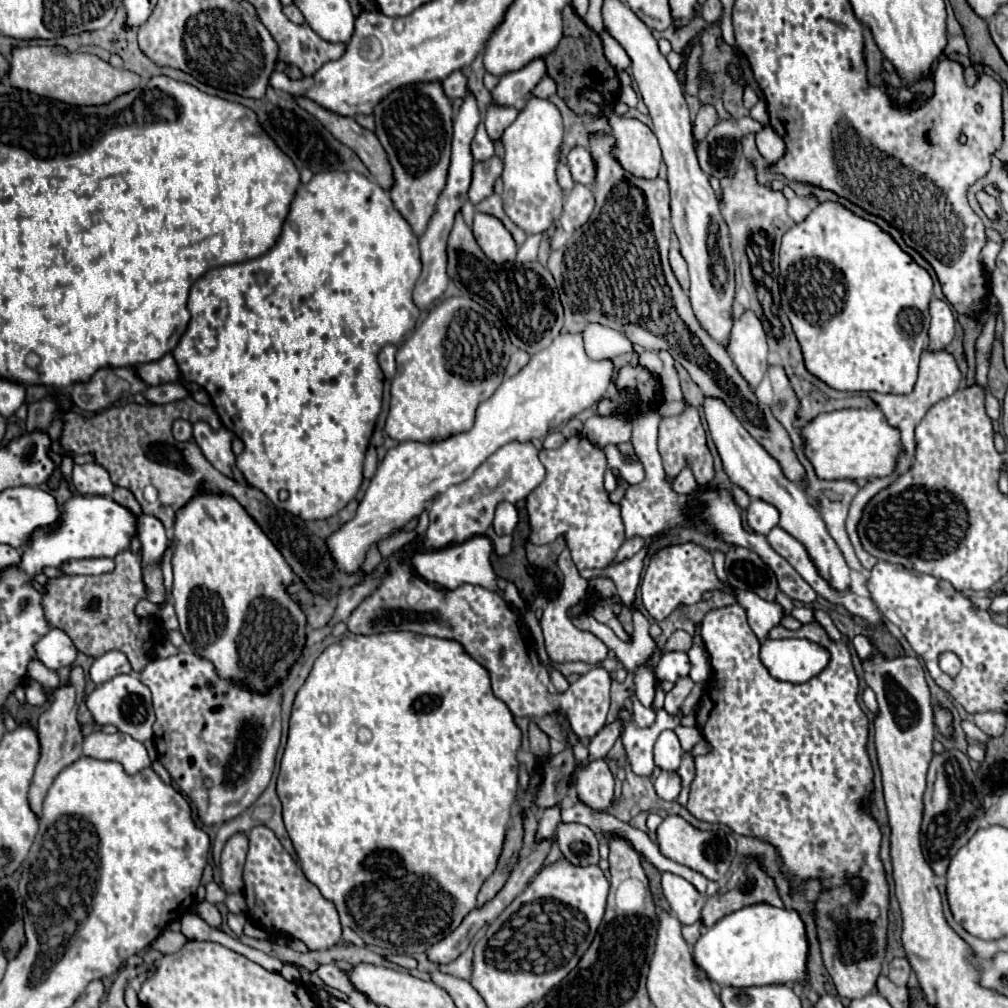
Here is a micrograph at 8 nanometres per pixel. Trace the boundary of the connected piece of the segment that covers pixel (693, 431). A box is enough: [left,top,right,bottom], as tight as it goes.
[658,405,714,483]

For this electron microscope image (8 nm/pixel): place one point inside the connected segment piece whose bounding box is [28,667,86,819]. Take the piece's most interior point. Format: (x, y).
(58, 729)

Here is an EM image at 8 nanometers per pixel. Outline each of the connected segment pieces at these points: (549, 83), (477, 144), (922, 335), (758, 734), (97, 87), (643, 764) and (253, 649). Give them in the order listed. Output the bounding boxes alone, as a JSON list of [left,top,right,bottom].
[[532,77,556,99],[472,125,494,161],[780,201,930,393],[686,603,890,999],[8,47,142,105],[618,707,680,775],[172,491,308,693]]

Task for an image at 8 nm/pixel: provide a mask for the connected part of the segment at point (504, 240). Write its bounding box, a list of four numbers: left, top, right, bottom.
[472,213,516,263]

